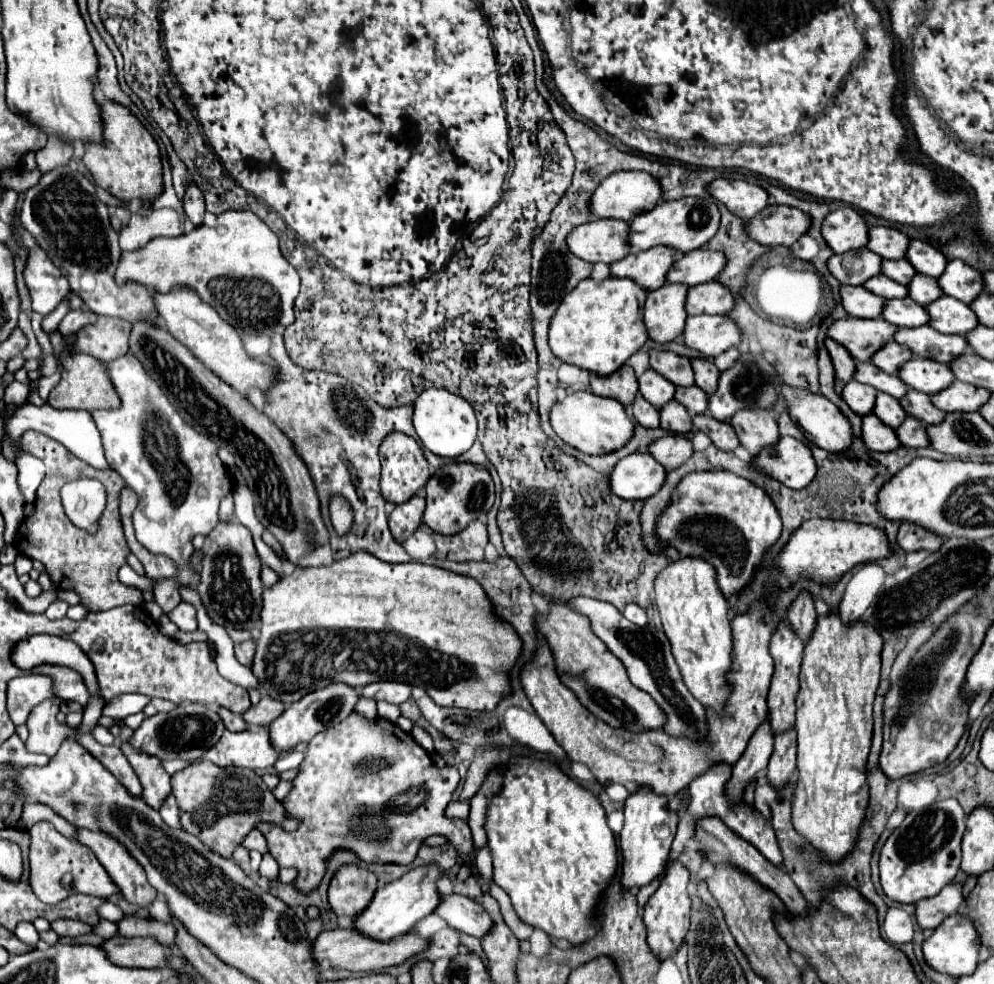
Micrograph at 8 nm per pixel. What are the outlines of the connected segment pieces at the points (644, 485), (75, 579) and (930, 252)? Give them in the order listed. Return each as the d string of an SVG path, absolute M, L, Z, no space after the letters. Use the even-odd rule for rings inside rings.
M631 453L623 457L617 465L611 481L611 493L623 497L625 501L647 499L655 495L665 479L665 469L649 453Z
M27 431L25 435L22 435L19 440L19 449L39 457L45 463L47 472L42 481L44 483L38 487L33 513L20 523L17 537L15 537L17 551L31 559L41 561L53 585L59 591L61 589L75 591L81 599L81 605L85 605L89 611L105 611L111 607L119 607L123 603L139 605L143 601L139 589L125 587L117 579L117 571L125 563L125 557L129 555L129 547L125 543L123 527L119 519L119 491L125 487L119 473L115 473L113 469L105 469L105 471L93 469L91 465L79 461L73 453L67 453L63 445L59 445L57 441L37 431ZM81 477L99 479L107 489L107 507L105 507L95 533L77 529L67 519L61 507L61 497L59 497L61 487Z
M911 239L907 247L907 261L911 261L913 269L917 273L923 273L927 277L939 277L945 271L947 259L941 251L931 247L929 243L923 243L919 239Z

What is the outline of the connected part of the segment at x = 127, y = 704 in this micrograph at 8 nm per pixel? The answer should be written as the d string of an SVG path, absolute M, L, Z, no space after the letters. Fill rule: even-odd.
M123 695L123 697L115 697L115 701L111 701L111 705L103 707L103 715L113 717L113 719L125 719L131 713L141 711L151 699L145 695Z

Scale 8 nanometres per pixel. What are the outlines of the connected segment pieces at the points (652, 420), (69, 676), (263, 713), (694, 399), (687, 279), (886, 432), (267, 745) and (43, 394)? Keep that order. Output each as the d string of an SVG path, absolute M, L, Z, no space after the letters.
M641 395L635 399L635 403L633 403L631 409L633 409L635 419L637 419L639 425L651 427L651 429L659 427L659 409L655 409L651 403L647 403Z
M39 665L39 667L31 669L31 673L51 675L55 695L61 701L77 701L81 705L87 705L89 693L83 683L83 677L77 671L73 671L69 667L61 667L61 665Z
M268 695L262 696L257 705L251 705L245 713L243 719L247 725L257 727L257 725L269 725L285 710L284 703L271 699Z
M697 385L685 387L685 389L677 389L675 401L679 401L689 411L691 417L707 411L707 395L703 395L703 391Z
M707 247L695 249L675 259L673 267L665 277L665 283L683 283L687 287L709 283L721 273L725 261L727 259L723 253L713 253Z
M873 413L865 415L861 421L863 421L861 439L863 439L863 443L867 443L867 449L891 451L891 449L897 449L901 445L895 431L891 427L883 425L881 421L877 421L877 417Z
M267 727L245 729L239 733L225 731L223 737L203 755L203 759L213 761L219 767L247 767L247 769L267 769L283 753L275 753Z
M59 371L55 375L51 375L51 377L41 377L39 379L39 395L43 401L47 401L49 391L57 385L57 381L59 381Z

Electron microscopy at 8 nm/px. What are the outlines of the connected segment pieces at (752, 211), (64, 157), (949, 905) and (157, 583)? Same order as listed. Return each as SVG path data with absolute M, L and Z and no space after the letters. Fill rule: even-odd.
M715 179L707 183L705 191L741 219L751 219L765 209L769 197L759 185L737 179Z
M49 137L47 147L43 147L43 149L37 153L39 171L45 173L45 171L51 171L53 167L57 169L59 165L67 165L69 159L71 159L71 155L73 155L73 147L71 147L69 143L59 141L57 137Z
M947 885L939 895L931 899L923 899L915 903L915 917L917 923L923 931L933 931L937 929L945 917L955 915L963 895L961 895L963 885Z
M153 579L153 597L165 615L171 613L171 609L175 609L181 603L177 583L171 579Z

